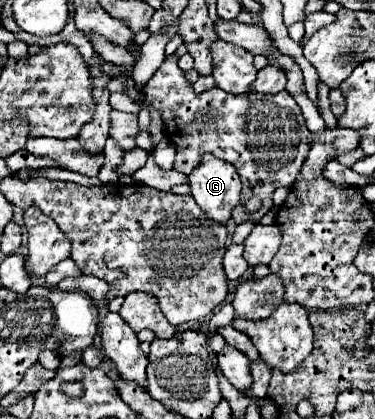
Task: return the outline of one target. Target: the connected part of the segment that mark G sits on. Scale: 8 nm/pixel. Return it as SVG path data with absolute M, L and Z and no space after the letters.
M202 156L198 168L194 168L194 172L188 174L188 186L190 186L190 194L194 196L194 200L198 202L198 206L216 222L226 224L232 216L232 210L243 203L249 214L257 211L261 207L261 201L252 197L246 202L240 199L240 176L234 170L232 164L216 158L216 156Z

